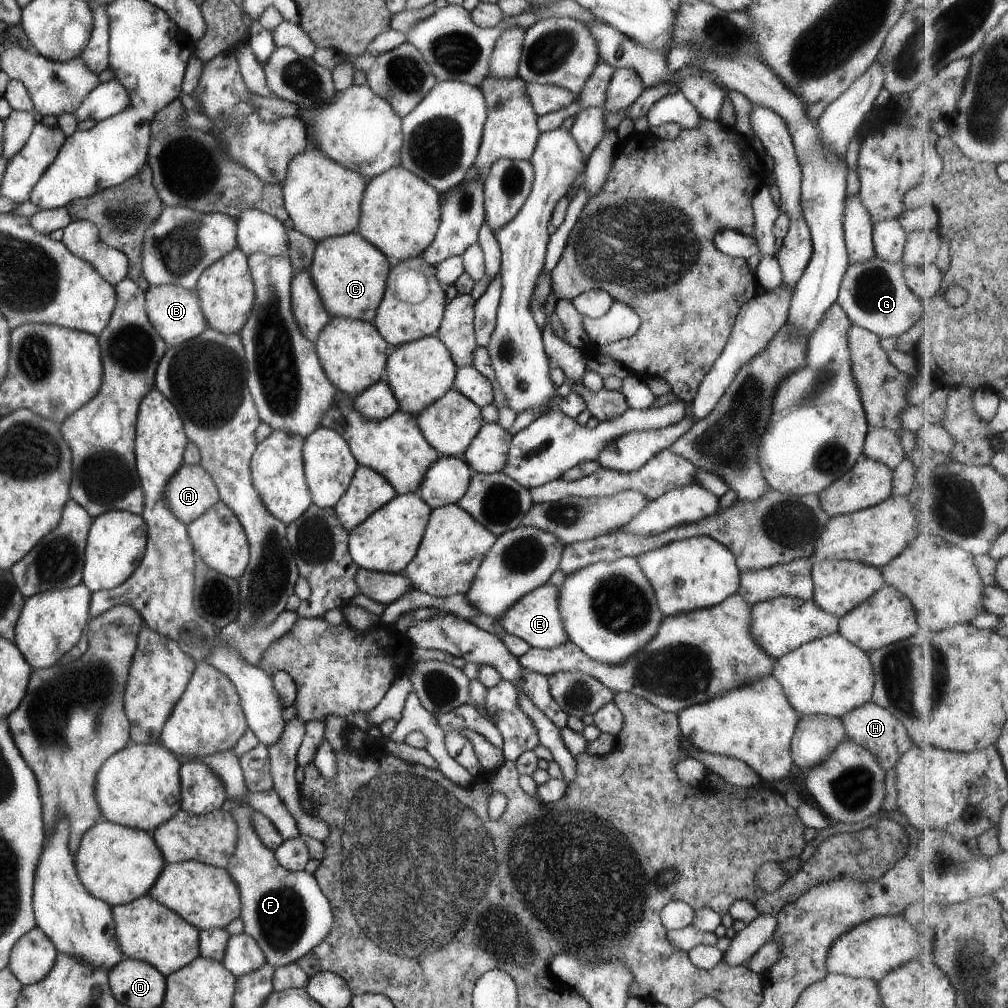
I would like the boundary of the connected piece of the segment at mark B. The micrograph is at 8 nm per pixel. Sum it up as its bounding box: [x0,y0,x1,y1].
[145,285,208,346]

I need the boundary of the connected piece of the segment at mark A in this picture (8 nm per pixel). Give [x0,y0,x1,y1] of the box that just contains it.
[165,465,219,525]

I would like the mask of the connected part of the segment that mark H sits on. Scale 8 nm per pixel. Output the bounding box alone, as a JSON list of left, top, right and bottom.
[841,701,913,773]

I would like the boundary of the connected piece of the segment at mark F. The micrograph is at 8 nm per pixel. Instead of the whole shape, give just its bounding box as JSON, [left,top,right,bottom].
[227,804,334,968]

